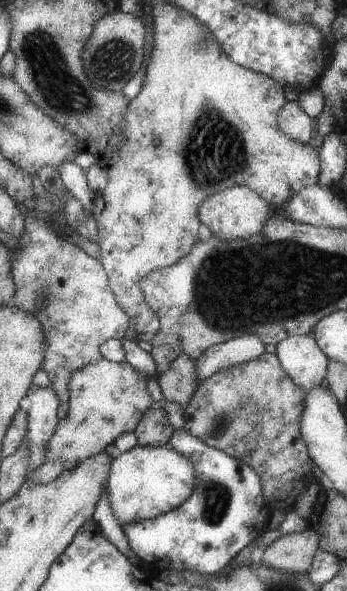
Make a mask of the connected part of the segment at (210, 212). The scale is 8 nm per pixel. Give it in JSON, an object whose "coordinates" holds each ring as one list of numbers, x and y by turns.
{"coordinates":[[236,185,214,192,207,198,197,212,197,218,218,239,233,240,253,236,262,231,265,221,269,219,271,208,268,202,262,200,254,190,246,186]]}

